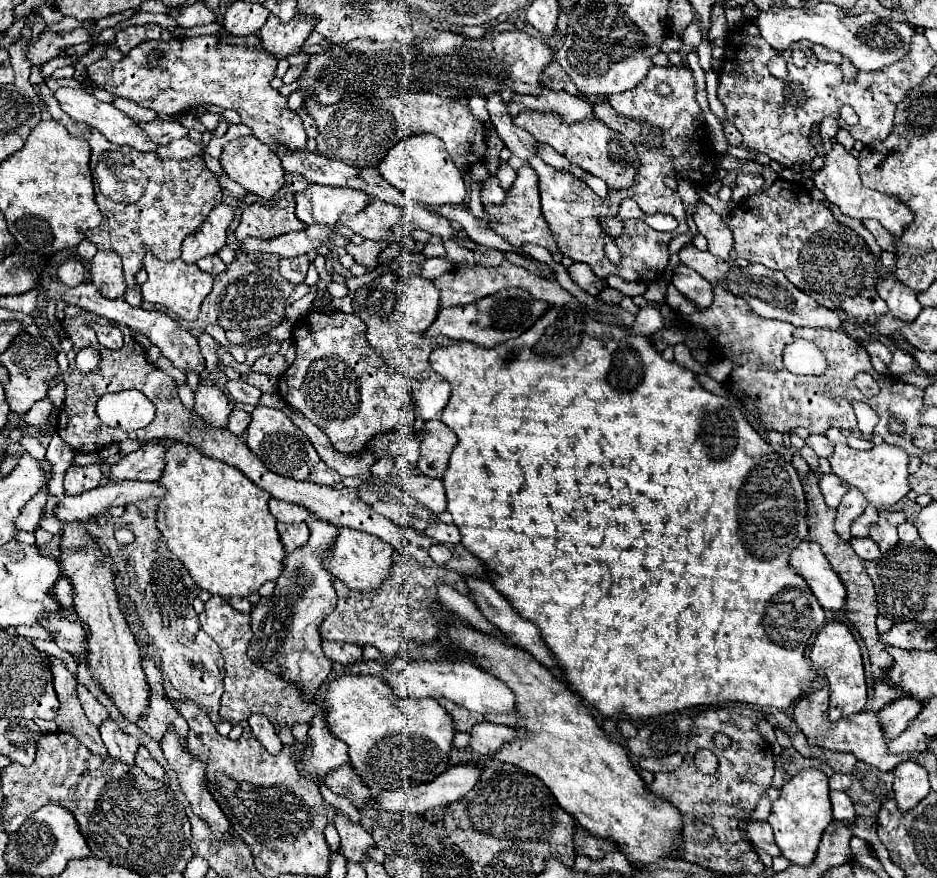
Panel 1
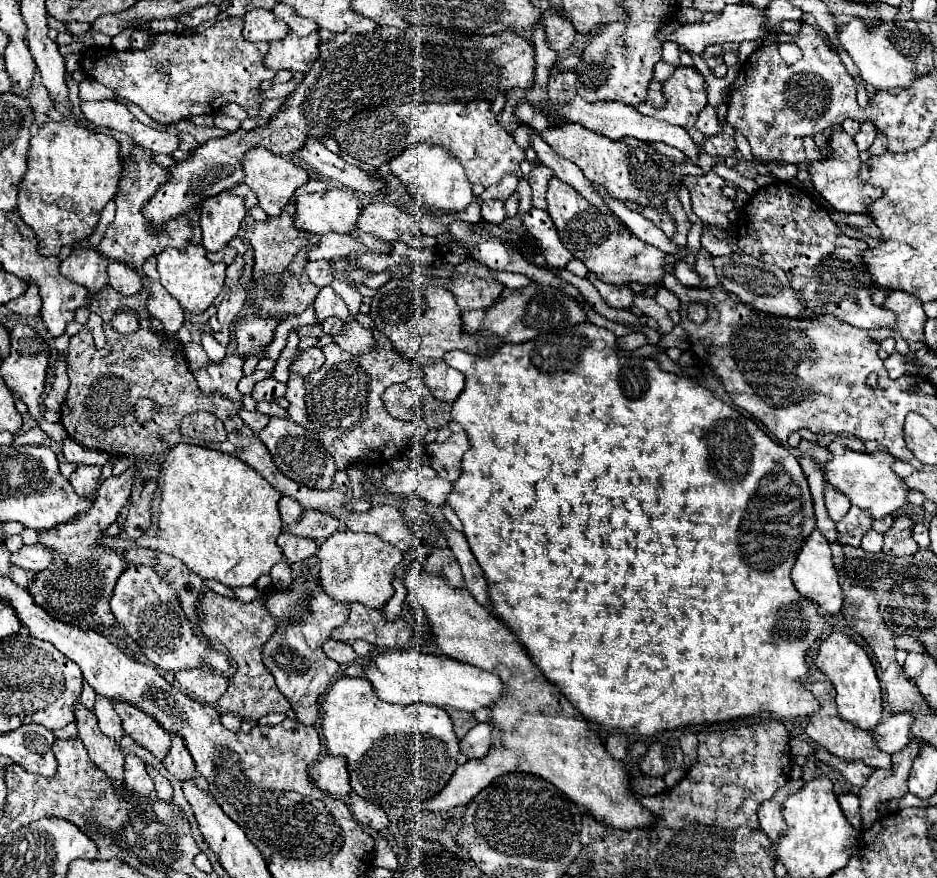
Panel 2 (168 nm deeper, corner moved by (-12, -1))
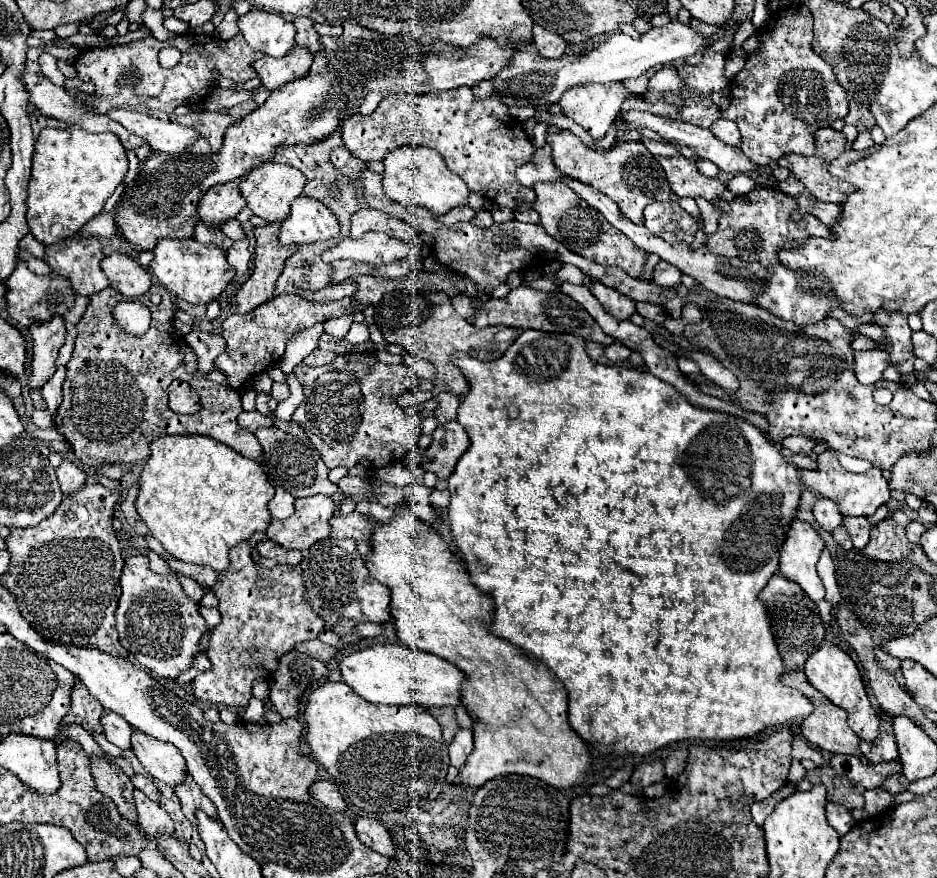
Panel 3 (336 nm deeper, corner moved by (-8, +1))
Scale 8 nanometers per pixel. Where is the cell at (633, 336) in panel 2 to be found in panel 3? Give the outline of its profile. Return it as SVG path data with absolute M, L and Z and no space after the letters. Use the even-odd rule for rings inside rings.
M615 342L611 346L605 348L605 356L611 360L611 362L619 362L619 360L627 360L629 358L629 348L625 348L621 342Z

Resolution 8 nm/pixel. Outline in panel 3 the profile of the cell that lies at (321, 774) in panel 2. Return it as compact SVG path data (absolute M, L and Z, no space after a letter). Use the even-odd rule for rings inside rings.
M317 780L317 782L309 788L309 794L311 794L315 800L319 800L321 804L325 804L327 808L335 810L335 812L345 812L345 808L347 808L347 804L345 804L343 796L339 794L337 786L335 786L333 782L329 782L329 780Z

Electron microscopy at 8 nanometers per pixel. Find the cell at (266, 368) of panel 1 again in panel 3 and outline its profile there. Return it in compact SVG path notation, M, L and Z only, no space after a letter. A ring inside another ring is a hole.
M317 348L303 362L309 366L323 366L323 364L329 364L333 358L335 358L335 352L325 352L325 350Z

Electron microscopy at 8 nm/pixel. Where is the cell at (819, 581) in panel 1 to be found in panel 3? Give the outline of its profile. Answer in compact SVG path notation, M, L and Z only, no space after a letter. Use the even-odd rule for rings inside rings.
M795 518L789 524L785 542L779 552L779 572L785 578L801 584L801 588L813 602L821 602L825 598L825 588L817 574L821 552L823 540L813 530L813 526Z

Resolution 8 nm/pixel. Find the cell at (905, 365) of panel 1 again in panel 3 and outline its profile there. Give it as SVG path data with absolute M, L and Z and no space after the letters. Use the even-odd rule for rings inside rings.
M887 350L855 352L855 376L861 384L875 384L881 380L883 370L889 366Z

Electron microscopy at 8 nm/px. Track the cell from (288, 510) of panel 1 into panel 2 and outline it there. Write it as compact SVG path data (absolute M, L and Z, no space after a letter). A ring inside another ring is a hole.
M283 496L279 500L279 512L281 512L281 518L283 518L285 524L293 524L293 522L299 522L301 520L303 508L299 506L297 500L293 500L289 496Z

